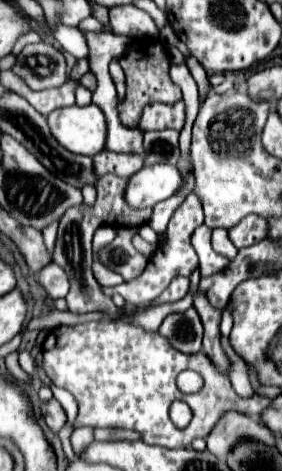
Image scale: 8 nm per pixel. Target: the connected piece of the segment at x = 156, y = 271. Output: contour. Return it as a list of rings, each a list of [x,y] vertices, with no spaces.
[[[192,193],[186,197],[186,201],[176,209],[176,213],[172,215],[170,223],[168,223],[168,229],[166,229],[166,235],[164,235],[164,241],[156,247],[154,255],[150,257],[144,273],[132,281],[126,281],[118,287],[104,287],[104,295],[112,297],[114,293],[122,295],[130,305],[150,305],[156,301],[156,297],[160,297],[160,293],[170,285],[170,281],[178,275],[190,275],[194,269],[196,269],[196,263],[198,263],[198,257],[196,257],[196,251],[190,243],[190,237],[192,237],[192,231],[203,224],[204,213],[200,199]]]

